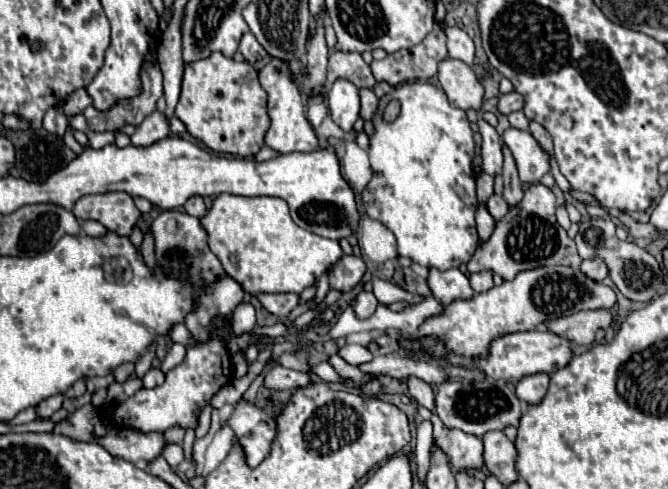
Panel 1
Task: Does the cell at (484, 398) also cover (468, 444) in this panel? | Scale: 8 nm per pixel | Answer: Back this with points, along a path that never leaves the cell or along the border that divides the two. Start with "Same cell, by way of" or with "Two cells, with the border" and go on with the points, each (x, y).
Two cells, with the border (435, 412), (442, 420), (446, 429), (460, 430), (465, 434), (481, 438)

